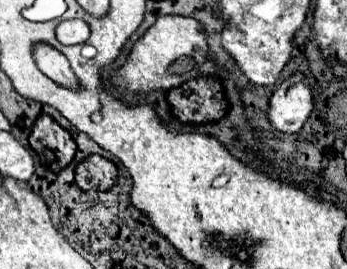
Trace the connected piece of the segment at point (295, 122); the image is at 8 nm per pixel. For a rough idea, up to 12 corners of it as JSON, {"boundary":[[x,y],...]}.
{"boundary":[[302,75],[270,97],[266,117],[280,133],[298,133],[312,111]]}

